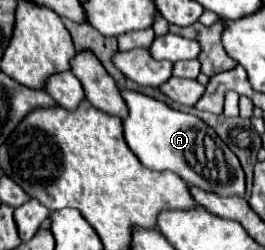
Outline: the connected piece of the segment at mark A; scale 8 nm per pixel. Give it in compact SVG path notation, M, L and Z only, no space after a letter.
M121 91L129 115L123 121L125 141L139 161L151 171L173 171L189 187L217 191L225 197L245 197L245 173L237 155L199 117L175 111L165 103L137 91Z

